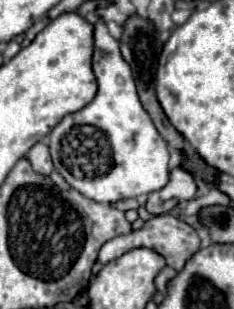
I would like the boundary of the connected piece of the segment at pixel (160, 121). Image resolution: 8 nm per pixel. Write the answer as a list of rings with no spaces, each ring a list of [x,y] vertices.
[[[130,16],[124,26],[122,26],[122,36],[120,36],[120,50],[122,50],[122,58],[130,64],[132,72],[134,72],[134,78],[136,78],[136,86],[138,86],[138,94],[140,94],[140,100],[142,100],[142,106],[144,110],[152,116],[152,122],[156,126],[156,130],[166,138],[166,142],[170,144],[170,148],[174,148],[176,152],[182,152],[184,148],[184,140],[182,136],[174,130],[174,126],[168,122],[160,102],[156,100],[156,94],[154,94],[154,74],[156,74],[156,68],[158,68],[158,56],[160,56],[160,50],[162,50],[162,40],[160,40],[160,34],[156,30],[156,26],[148,20],[148,18],[142,18],[142,16]]]

